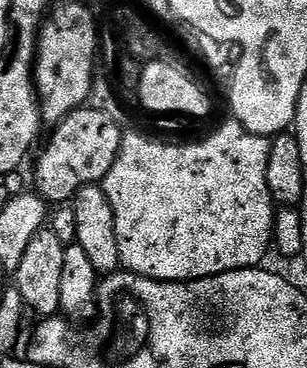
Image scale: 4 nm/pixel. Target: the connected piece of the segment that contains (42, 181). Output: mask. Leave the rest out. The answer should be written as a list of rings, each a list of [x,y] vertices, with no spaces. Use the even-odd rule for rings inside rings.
[[[95,108],[75,110],[55,123],[53,130],[56,131],[36,162],[35,193],[49,204],[68,204],[82,188],[103,183],[110,168],[114,168],[114,160],[118,160],[122,137],[120,124],[117,119]]]

